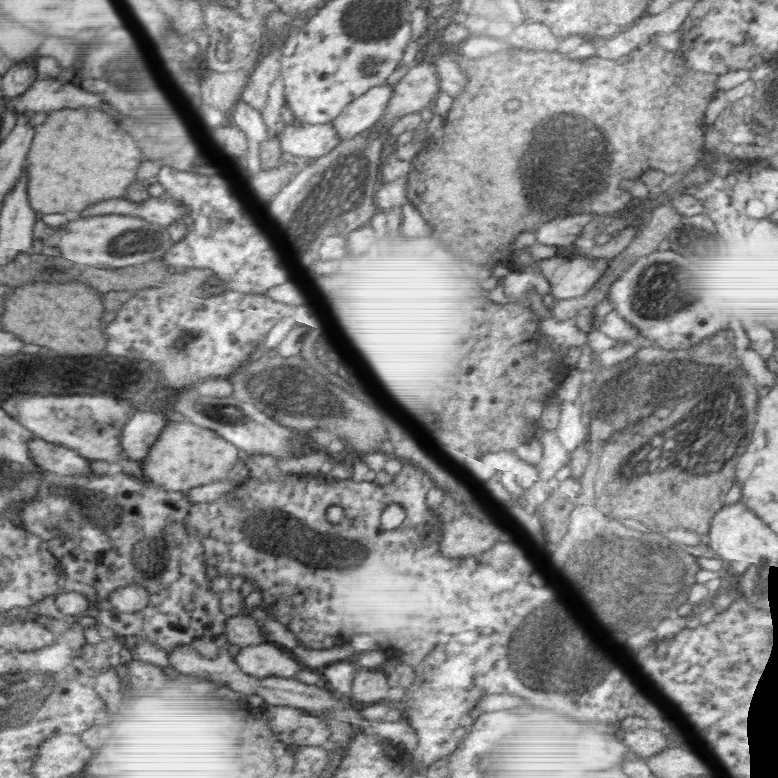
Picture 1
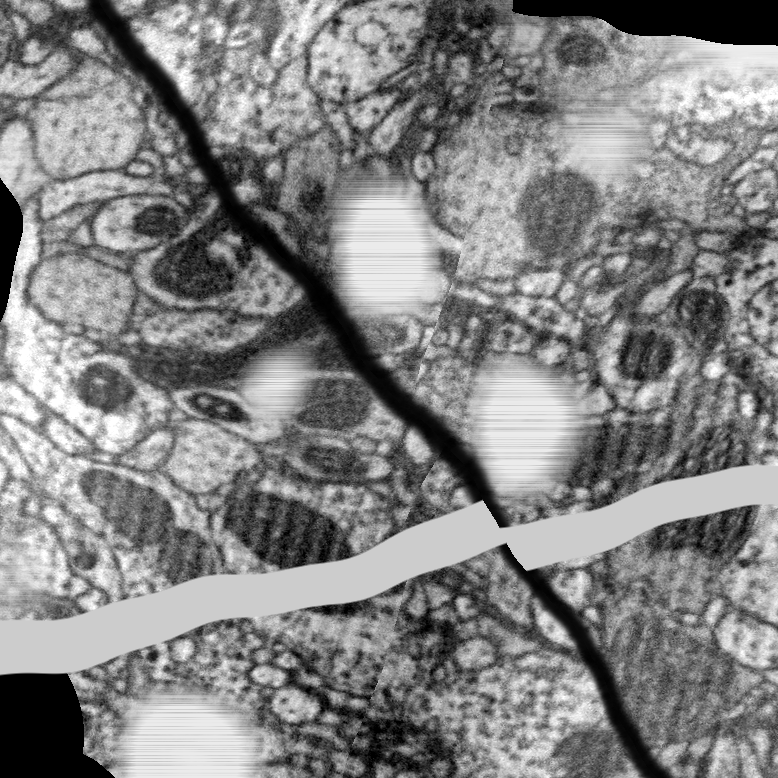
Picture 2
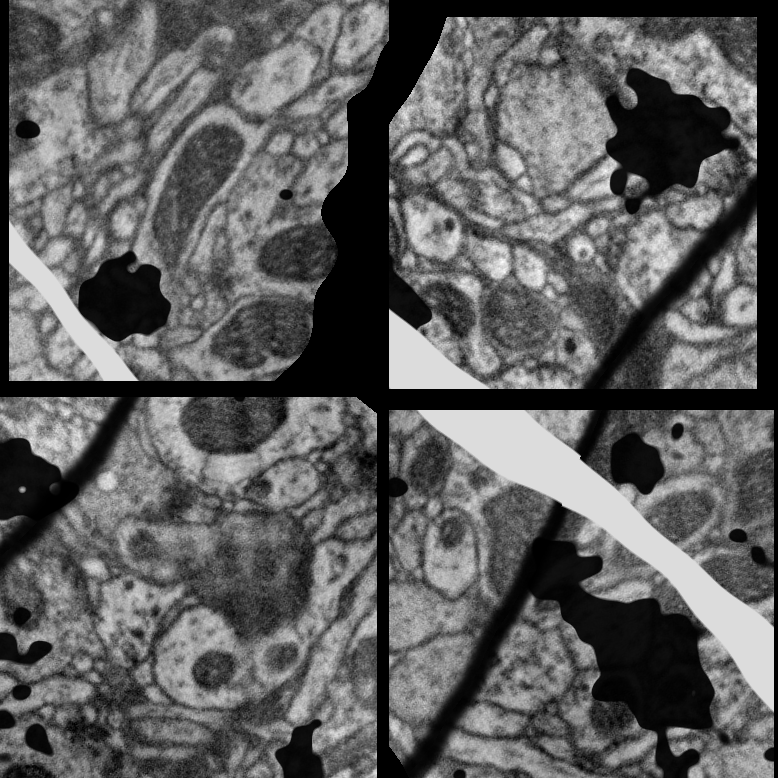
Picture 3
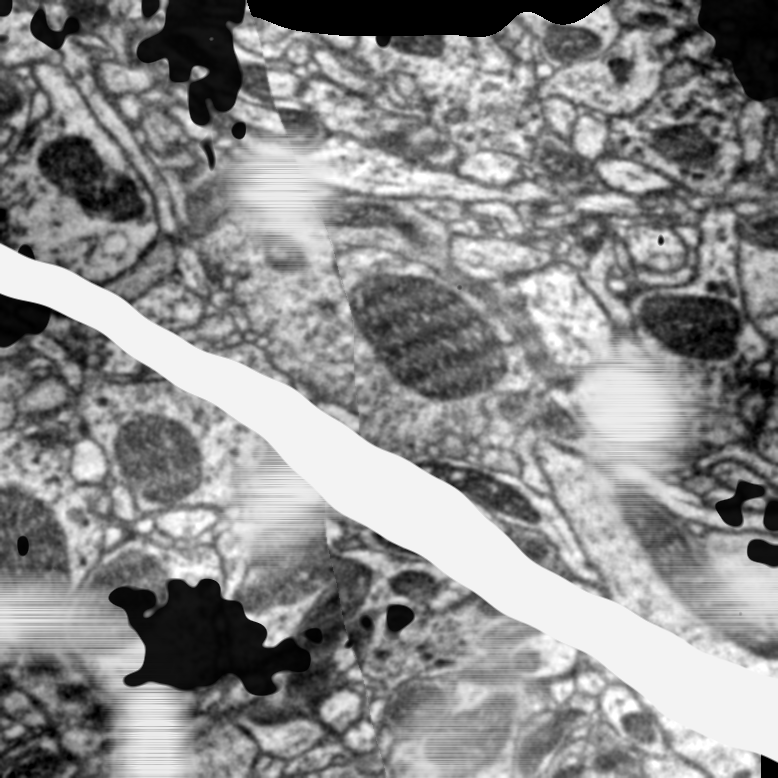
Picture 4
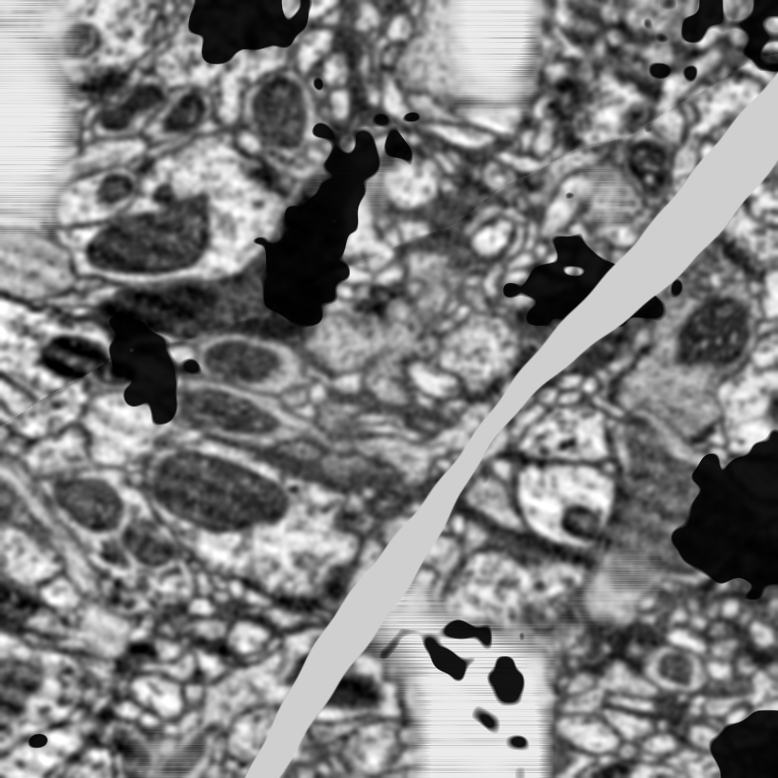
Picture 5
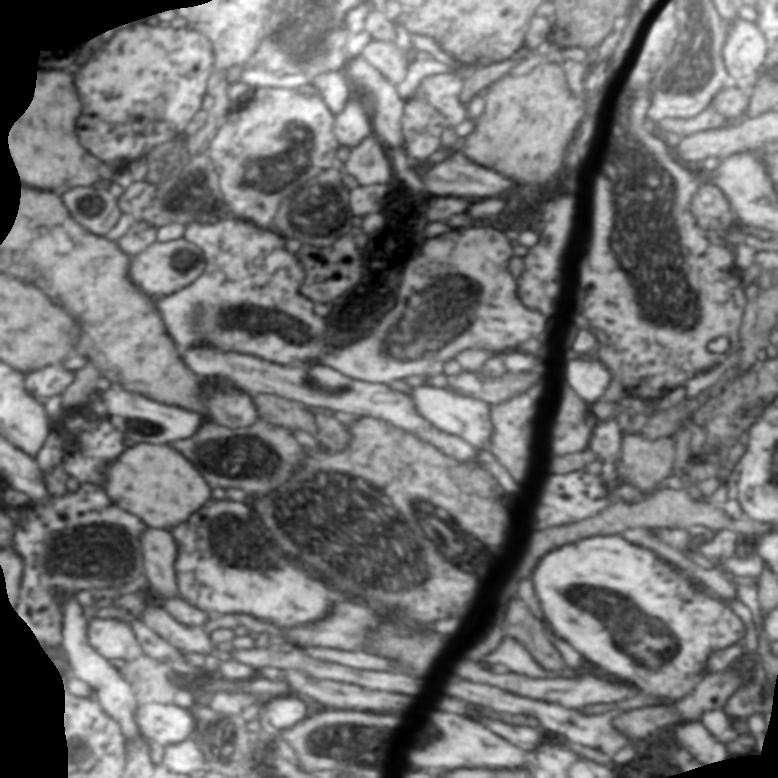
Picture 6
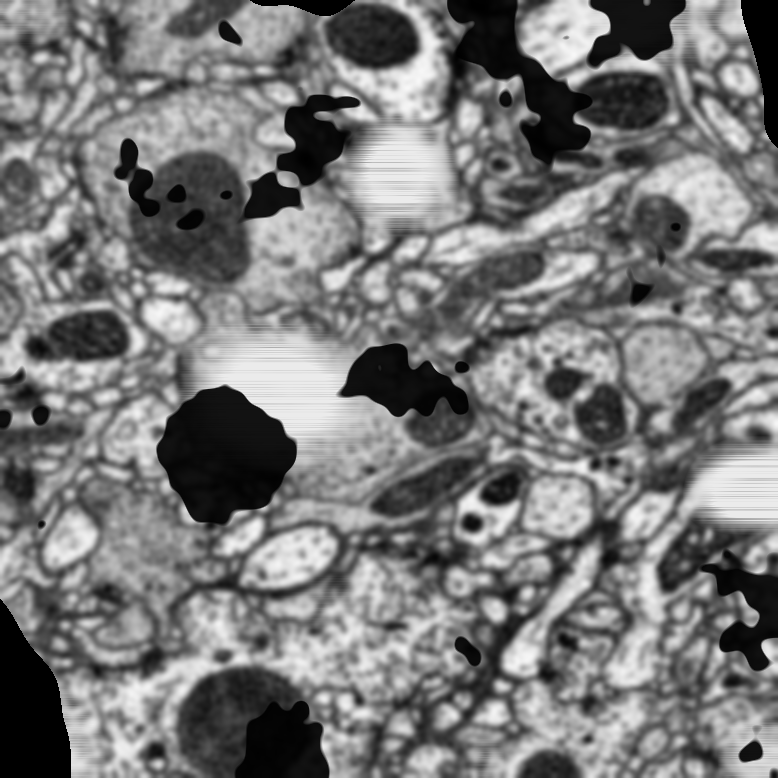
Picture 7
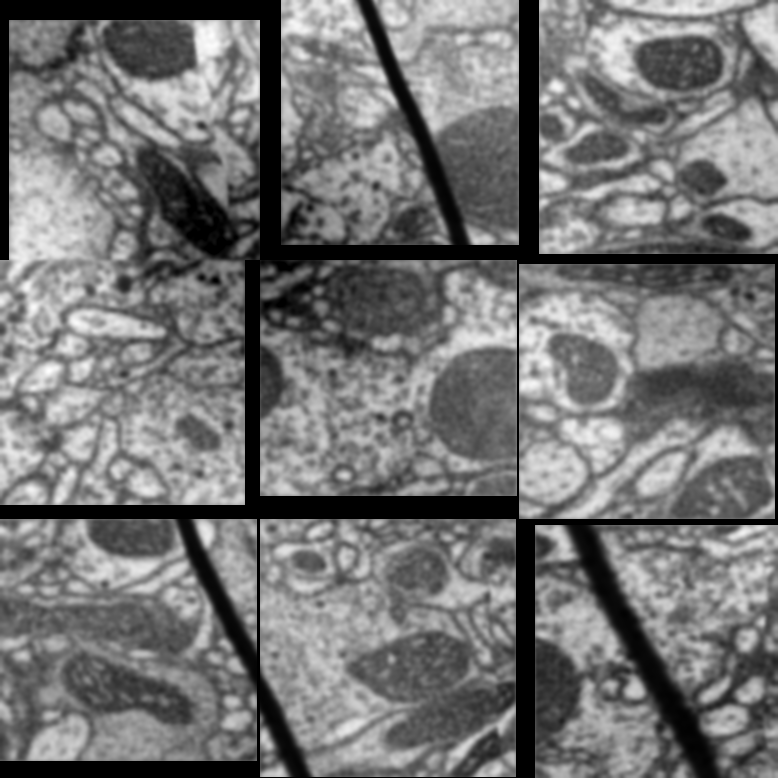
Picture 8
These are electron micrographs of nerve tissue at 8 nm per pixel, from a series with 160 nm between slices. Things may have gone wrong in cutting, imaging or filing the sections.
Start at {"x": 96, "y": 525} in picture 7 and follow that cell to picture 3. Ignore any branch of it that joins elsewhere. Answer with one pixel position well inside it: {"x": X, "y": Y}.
{"x": 291, "y": 483}

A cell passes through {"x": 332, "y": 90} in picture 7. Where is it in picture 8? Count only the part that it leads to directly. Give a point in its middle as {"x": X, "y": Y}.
{"x": 139, "y": 119}

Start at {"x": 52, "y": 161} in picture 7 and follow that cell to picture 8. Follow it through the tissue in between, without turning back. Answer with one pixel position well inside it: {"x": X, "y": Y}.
{"x": 356, "y": 105}

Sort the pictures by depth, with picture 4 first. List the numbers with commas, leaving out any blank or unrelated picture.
4, 6, 3, 5, 2, 1, 8, 7

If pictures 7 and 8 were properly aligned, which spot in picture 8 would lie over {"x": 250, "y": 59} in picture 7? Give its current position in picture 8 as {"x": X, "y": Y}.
{"x": 21, "y": 61}

